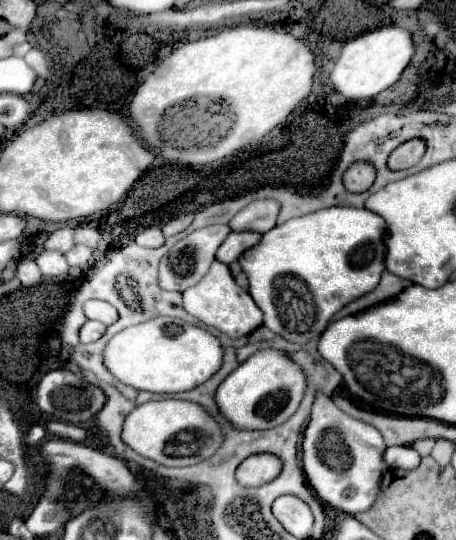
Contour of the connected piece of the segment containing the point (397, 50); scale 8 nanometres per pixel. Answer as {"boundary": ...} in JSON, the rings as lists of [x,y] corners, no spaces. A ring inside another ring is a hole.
{"boundary":[[[381,26],[371,32],[365,32],[343,44],[339,60],[335,62],[329,76],[331,86],[345,100],[351,100],[351,102],[369,100],[399,80],[401,72],[413,58],[413,52],[415,52],[415,46],[413,46],[411,34],[403,28]]]}

